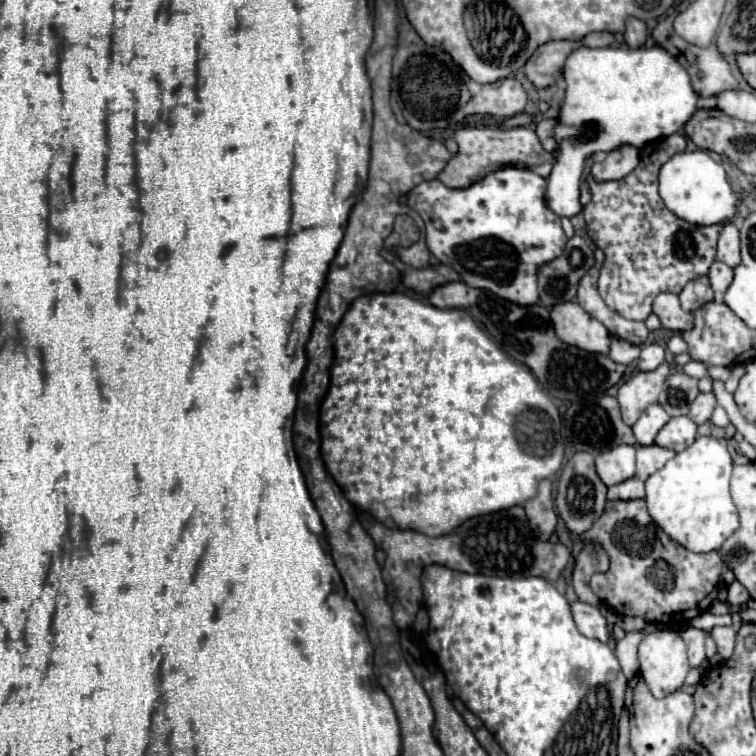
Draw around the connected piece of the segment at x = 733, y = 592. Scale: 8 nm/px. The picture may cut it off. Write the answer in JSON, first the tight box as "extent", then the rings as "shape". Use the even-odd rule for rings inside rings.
{"extent":[729,581,749,609],"shape":[[[733,581],[731,585],[729,585],[729,605],[733,607],[733,609],[739,609],[739,607],[743,607],[745,605],[745,601],[749,599],[749,593],[747,593],[747,589],[739,583],[739,581]]]}

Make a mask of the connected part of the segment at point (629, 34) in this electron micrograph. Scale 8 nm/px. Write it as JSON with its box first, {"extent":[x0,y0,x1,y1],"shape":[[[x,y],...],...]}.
{"extent":[625,17,647,49],"shape":[[[629,17],[627,19],[627,29],[625,29],[625,41],[633,49],[643,47],[645,41],[647,41],[647,27],[645,27],[645,23],[635,19],[635,17]]]}

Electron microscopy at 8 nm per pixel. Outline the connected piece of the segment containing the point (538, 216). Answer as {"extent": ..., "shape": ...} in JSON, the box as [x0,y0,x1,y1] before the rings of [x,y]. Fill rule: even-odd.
{"extent":[407,165,567,305],"shape":[[[505,165],[505,167],[501,167],[501,169],[493,171],[493,173],[489,173],[489,175],[483,177],[481,181],[477,181],[477,183],[465,187],[465,189],[449,189],[449,187],[441,185],[441,181],[433,179],[433,181],[423,181],[423,183],[419,183],[417,187],[413,187],[407,197],[409,197],[409,199],[407,199],[407,205],[409,205],[411,209],[415,209],[415,211],[421,215],[421,219],[425,221],[425,227],[427,227],[427,247],[429,247],[429,251],[431,251],[443,265],[453,267],[469,287],[493,291],[495,295],[499,295],[499,297],[503,297],[503,299],[507,299],[507,301],[513,301],[513,303],[517,303],[517,305],[533,305],[533,303],[537,303],[537,297],[539,297],[539,295],[537,295],[537,267],[543,265],[543,263],[553,261],[555,257],[559,257],[559,255],[563,253],[563,249],[565,249],[565,243],[567,243],[567,235],[565,235],[565,231],[563,231],[563,227],[561,227],[561,217],[559,217],[557,213],[553,213],[553,211],[547,207],[547,203],[545,203],[545,179],[543,179],[543,177],[539,177],[537,173],[533,173],[533,171],[529,171],[529,169],[521,169],[521,167],[515,167],[515,165]]]}

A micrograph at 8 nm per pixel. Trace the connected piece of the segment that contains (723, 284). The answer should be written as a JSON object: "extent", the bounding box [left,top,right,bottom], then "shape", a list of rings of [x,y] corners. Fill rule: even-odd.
{"extent":[709,261,733,297],"shape":[[[715,261],[709,269],[709,281],[711,281],[711,287],[715,291],[715,297],[721,297],[725,293],[725,289],[729,287],[731,279],[733,279],[733,269],[721,261]]]}

